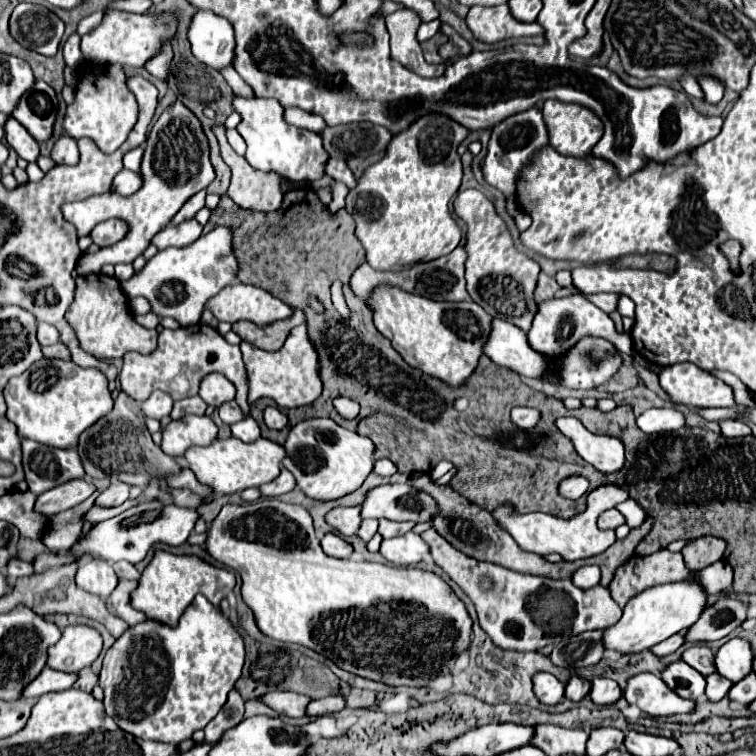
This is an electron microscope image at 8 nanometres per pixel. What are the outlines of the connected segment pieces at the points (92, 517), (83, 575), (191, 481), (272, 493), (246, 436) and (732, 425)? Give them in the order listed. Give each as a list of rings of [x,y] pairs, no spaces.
[[[138,497],[138,499],[128,499],[124,505],[120,505],[120,507],[98,507],[98,505],[94,505],[86,515],[84,515],[84,521],[90,521],[92,525],[96,525],[96,523],[100,523],[100,521],[104,521],[104,519],[108,519],[108,517],[114,517],[114,515],[118,515],[118,513],[122,513],[122,511],[126,511],[128,507],[134,507],[134,505],[138,505],[138,503],[142,503],[142,499]]]
[[[90,559],[78,567],[76,585],[92,595],[106,599],[110,591],[114,591],[114,587],[118,585],[118,577],[108,561]]]
[[[182,469],[180,471],[180,475],[170,475],[170,485],[172,487],[176,487],[176,489],[180,489],[180,487],[186,487],[186,489],[190,489],[192,493],[196,493],[196,495],[200,495],[200,497],[208,497],[210,493],[212,493],[212,489],[210,487],[204,487],[196,477],[194,477],[194,473],[190,471],[190,469]]]
[[[281,467],[280,474],[274,481],[270,481],[270,483],[266,483],[266,485],[260,485],[258,489],[260,489],[260,493],[262,493],[262,497],[278,497],[278,495],[282,495],[282,493],[288,493],[288,491],[292,491],[296,487],[296,481],[294,481],[294,475]]]
[[[246,415],[246,417],[244,417],[242,421],[238,421],[238,423],[232,423],[232,425],[230,425],[230,431],[232,431],[232,435],[238,437],[240,441],[254,441],[254,439],[260,437],[260,427],[258,427],[258,423],[256,423],[250,415]]]
[[[724,419],[720,421],[720,429],[726,437],[746,437],[752,433],[752,429],[740,419]]]

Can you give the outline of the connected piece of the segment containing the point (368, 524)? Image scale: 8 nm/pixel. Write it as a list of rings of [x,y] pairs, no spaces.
[[[364,519],[362,525],[360,525],[360,531],[358,531],[358,537],[364,539],[364,541],[370,541],[378,531],[378,521],[376,519]]]

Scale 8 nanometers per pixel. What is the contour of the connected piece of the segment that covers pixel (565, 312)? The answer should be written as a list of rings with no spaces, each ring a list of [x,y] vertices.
[[[570,295],[570,297],[562,297],[562,299],[554,297],[554,299],[538,303],[538,311],[536,311],[532,327],[528,331],[528,341],[536,351],[548,351],[548,355],[560,355],[562,351],[572,347],[576,343],[576,339],[582,339],[582,335],[604,337],[613,343],[620,352],[627,355],[634,353],[631,335],[626,332],[618,333],[614,327],[614,321],[608,317],[608,313],[594,307],[590,301],[582,299],[582,295]]]

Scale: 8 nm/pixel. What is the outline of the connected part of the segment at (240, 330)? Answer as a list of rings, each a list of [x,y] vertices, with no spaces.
[[[294,309],[294,313],[288,317],[288,319],[280,319],[280,321],[274,321],[270,325],[256,325],[256,323],[250,323],[250,321],[238,321],[232,325],[232,331],[238,333],[244,341],[260,347],[260,349],[280,349],[290,333],[290,329],[296,325],[296,323],[304,323],[306,321],[306,315],[302,309]]]

